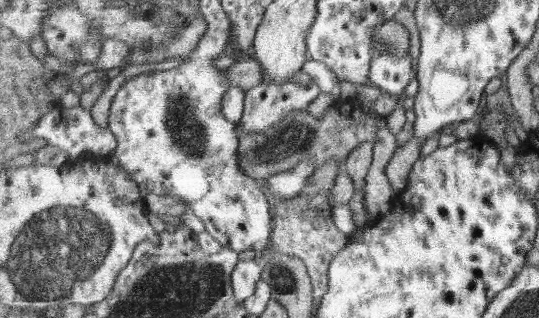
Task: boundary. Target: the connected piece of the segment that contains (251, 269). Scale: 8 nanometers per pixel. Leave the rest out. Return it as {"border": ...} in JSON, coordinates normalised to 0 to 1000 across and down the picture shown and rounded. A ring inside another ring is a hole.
{"border":[[[449,808],[438,849],[430,855],[430,903],[434,906],[434,950],[451,947],[473,925],[479,887],[486,877],[488,843],[477,818]]]}

